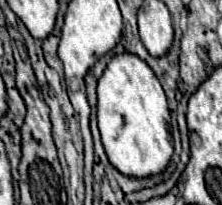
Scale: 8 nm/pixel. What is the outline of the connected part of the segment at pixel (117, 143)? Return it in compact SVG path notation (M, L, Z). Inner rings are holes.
M120 53L120 57L112 57L106 65L102 77L98 79L98 129L102 133L102 143L110 163L124 175L130 177L148 177L166 169L174 149L170 135L170 111L164 89L158 77L148 69L146 61L140 61L134 53Z

